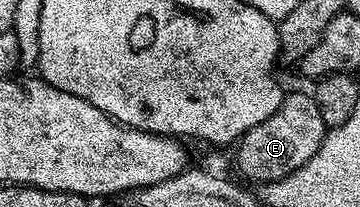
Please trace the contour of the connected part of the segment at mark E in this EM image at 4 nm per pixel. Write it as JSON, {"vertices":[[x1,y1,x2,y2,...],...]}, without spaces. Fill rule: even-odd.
{"vertices":[[288,93,282,104,269,116,269,120,261,120,257,128,244,134,237,143,239,151,235,154,235,162,239,170,248,178,248,183,262,184,276,182,289,176,301,164,305,164,321,148,323,137,329,127,321,120,321,112,317,108,314,97,307,94],[251,181,251,182,250,182]]}

